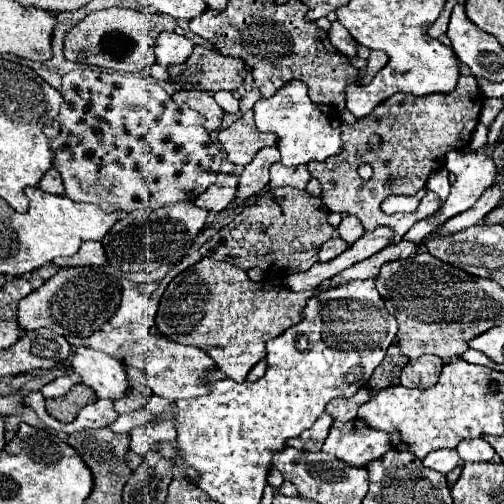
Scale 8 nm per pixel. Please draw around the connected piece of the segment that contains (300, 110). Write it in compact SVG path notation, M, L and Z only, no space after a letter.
M292 80L290 84L284 84L272 98L262 98L254 104L256 126L260 132L272 132L278 136L278 150L282 154L284 166L326 160L328 156L334 156L342 150L342 142L338 140L338 118L334 118L334 114L320 112L316 102L312 102L310 96L304 96L304 86L306 84L302 80Z

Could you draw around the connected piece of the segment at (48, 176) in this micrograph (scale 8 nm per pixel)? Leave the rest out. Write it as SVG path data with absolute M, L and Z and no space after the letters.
M50 168L50 170L42 176L38 188L44 190L44 192L48 192L48 194L64 194L62 178L60 178L60 174L58 174L54 168Z

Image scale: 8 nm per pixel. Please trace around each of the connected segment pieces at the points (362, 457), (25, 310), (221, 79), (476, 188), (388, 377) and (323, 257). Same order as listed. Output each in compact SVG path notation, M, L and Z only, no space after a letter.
M354 420L332 424L322 452L334 454L338 460L352 464L354 468L362 468L366 462L384 456L390 448L390 438L384 436L384 432L366 428L362 420Z
M62 268L50 280L46 280L38 290L20 300L18 322L22 330L50 328L62 336L92 336L98 332L120 308L122 290L120 280L102 268Z
M194 46L186 62L168 66L170 82L178 84L182 90L236 90L242 86L246 76L246 66L240 58L222 56L216 50L204 46Z
M452 150L448 152L446 156L446 168L456 174L456 182L452 184L452 190L450 190L450 196L446 198L446 202L442 204L442 208L438 212L434 212L432 216L424 218L424 220L418 220L418 224L414 224L406 234L404 234L404 240L412 240L412 242L422 242L438 224L442 224L444 220L468 210L470 206L474 206L474 202L482 196L482 192L486 188L490 188L494 184L494 176L496 176L496 168L492 164L492 160L488 158L488 154L484 152L470 152L472 156L464 156L462 152L458 150Z
M392 344L380 366L374 370L372 378L366 382L366 388L370 388L370 392L378 392L382 388L400 384L400 372L406 366L406 362L408 358L400 352L398 344Z
M330 238L328 242L324 242L320 248L318 248L318 262L328 262L328 260L334 260L336 256L340 256L344 250L348 248L346 242L342 242L342 238Z

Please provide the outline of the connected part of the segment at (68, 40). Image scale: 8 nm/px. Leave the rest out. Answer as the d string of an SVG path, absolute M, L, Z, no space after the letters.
M106 8L90 12L64 36L64 56L70 62L94 64L100 68L110 68L116 72L140 72L150 66L154 56L156 36L162 30L174 30L178 22L170 16L152 14L144 10L126 10L126 8Z

